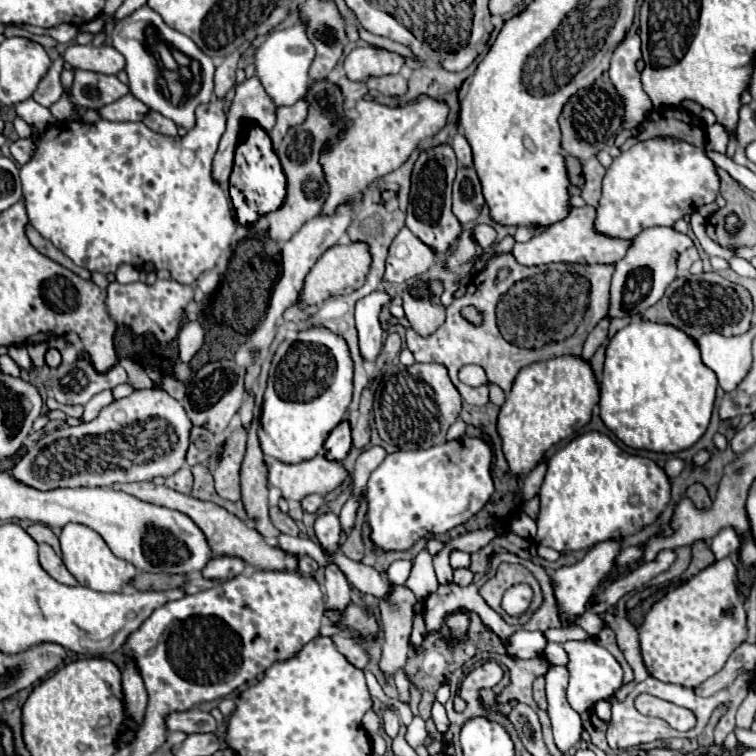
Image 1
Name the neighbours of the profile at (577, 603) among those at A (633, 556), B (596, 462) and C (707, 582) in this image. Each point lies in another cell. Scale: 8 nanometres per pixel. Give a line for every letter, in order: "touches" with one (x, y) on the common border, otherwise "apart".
A: touches (615, 556)
B: touches (601, 542)
C: apart

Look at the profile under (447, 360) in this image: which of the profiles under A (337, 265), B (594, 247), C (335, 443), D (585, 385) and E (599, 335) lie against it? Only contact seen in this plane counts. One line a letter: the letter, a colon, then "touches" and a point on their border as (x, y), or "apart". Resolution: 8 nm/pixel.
A: apart
B: touches (557, 262)
C: apart
D: touches (537, 362)
E: touches (589, 334)

